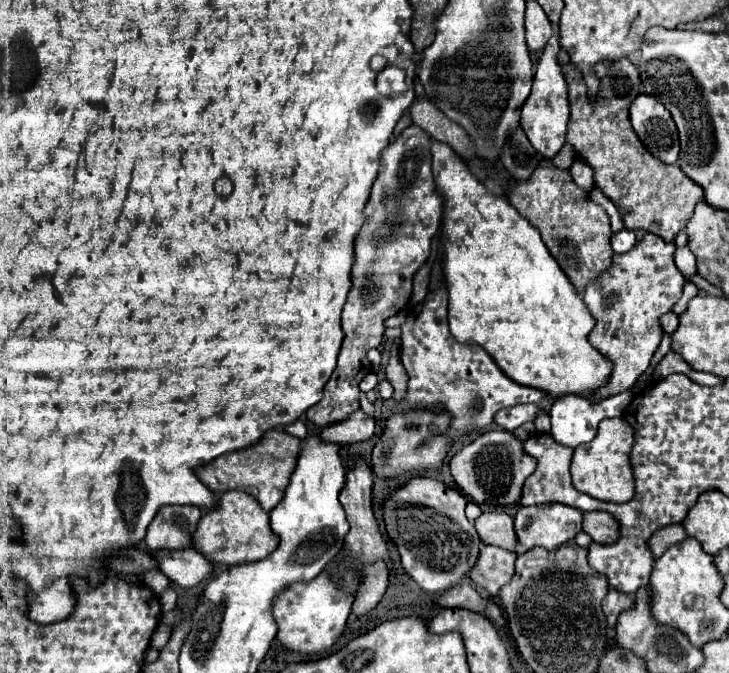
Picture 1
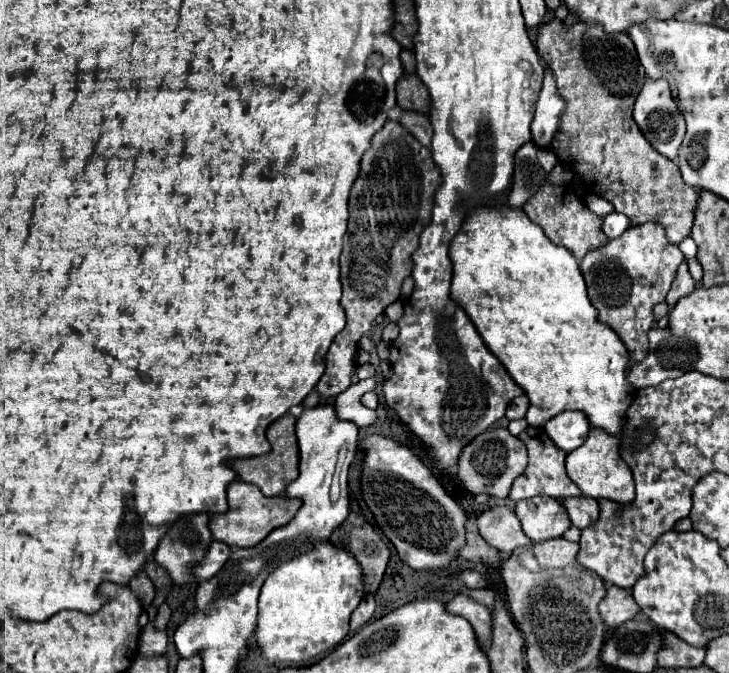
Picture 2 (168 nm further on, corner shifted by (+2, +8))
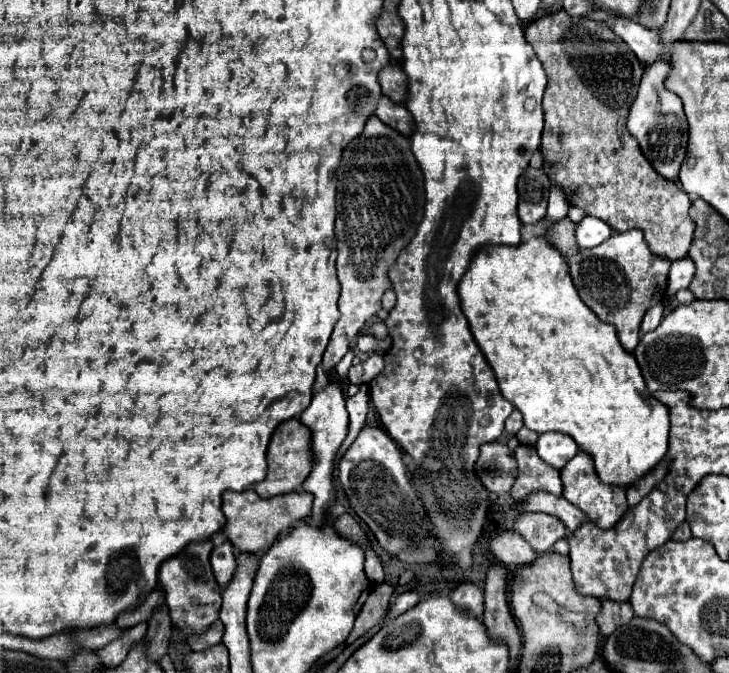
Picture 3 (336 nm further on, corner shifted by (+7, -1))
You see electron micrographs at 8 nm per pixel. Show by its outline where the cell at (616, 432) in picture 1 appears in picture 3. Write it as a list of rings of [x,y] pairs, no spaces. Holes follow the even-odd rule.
[[[581,451],[561,469],[561,481],[563,481],[563,497],[573,505],[577,505],[581,511],[585,511],[587,519],[595,523],[599,529],[611,529],[627,511],[625,487],[601,483],[597,473],[593,473],[593,459],[585,457],[585,453]]]

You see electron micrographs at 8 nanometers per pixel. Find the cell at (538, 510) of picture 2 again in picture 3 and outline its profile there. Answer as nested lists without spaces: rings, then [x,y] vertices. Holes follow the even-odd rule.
[[[523,513],[513,527],[539,555],[567,535],[565,525],[547,513]]]

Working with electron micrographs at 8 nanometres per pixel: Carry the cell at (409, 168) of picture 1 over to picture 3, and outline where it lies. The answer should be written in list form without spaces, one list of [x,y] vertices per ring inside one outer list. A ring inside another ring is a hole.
[[[375,115],[369,117],[363,133],[343,149],[337,169],[335,239],[339,251],[337,277],[341,283],[341,317],[323,353],[323,369],[329,375],[349,351],[349,343],[361,333],[363,325],[381,311],[381,295],[391,289],[387,269],[417,233],[423,207],[423,173],[411,153],[409,137],[397,133]]]

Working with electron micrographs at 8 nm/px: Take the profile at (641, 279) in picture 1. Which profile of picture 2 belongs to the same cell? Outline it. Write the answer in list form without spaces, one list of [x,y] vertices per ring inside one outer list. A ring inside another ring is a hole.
[[[658,222],[630,226],[626,234],[588,252],[580,262],[588,286],[588,298],[598,310],[600,322],[610,326],[626,344],[630,356],[628,366],[634,366],[648,356],[648,332],[654,328],[652,310],[658,302],[664,302],[682,262],[684,254],[678,246],[666,240],[664,228]]]

